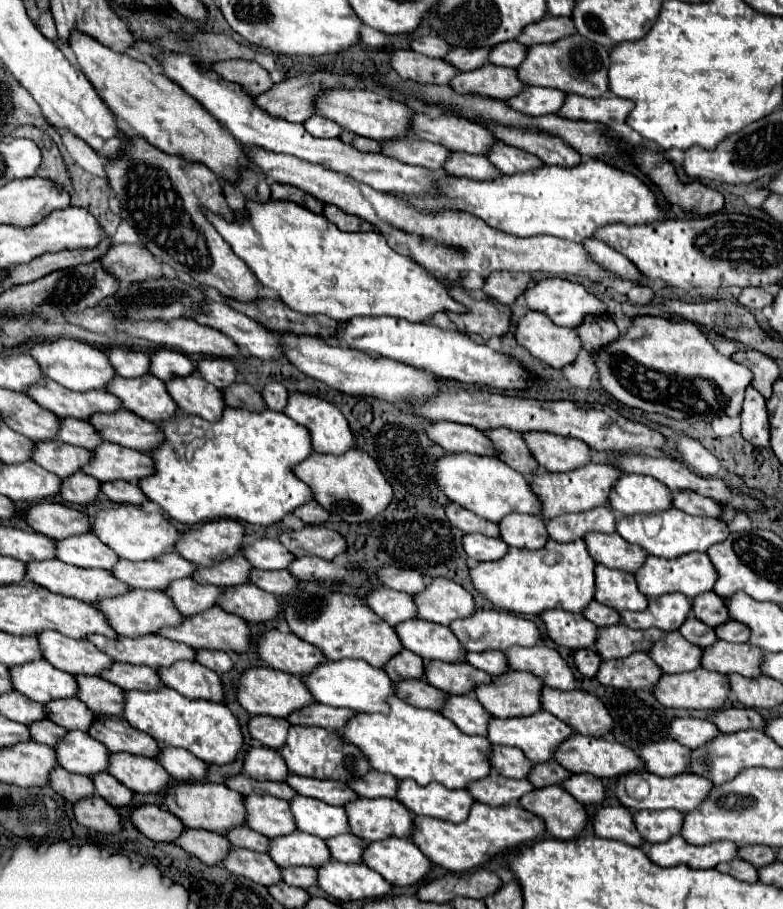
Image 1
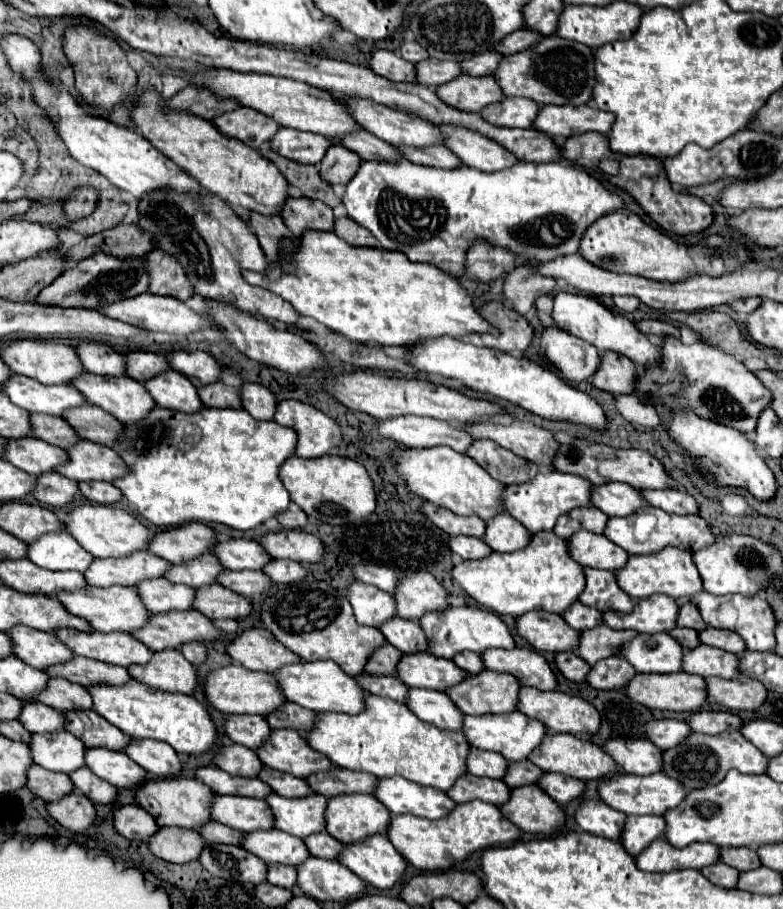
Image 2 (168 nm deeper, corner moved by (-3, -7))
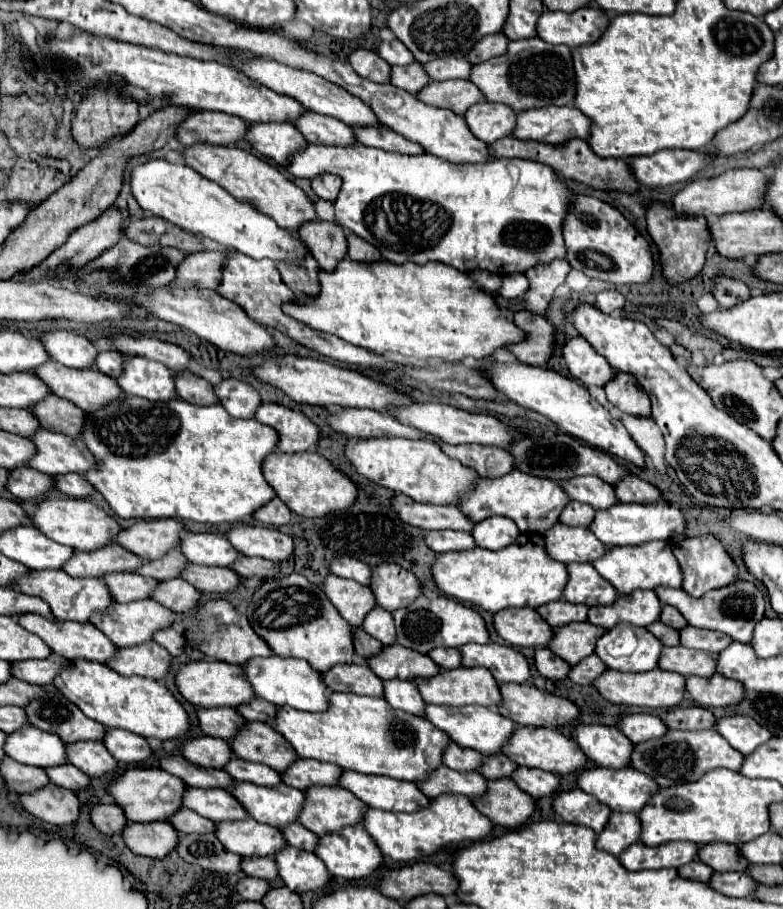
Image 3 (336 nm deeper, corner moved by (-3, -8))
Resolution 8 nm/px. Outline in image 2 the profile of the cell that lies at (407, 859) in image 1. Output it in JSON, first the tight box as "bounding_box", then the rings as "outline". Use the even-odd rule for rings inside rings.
{"bounding_box":[338,834,408,890],"outline":[[[380,834],[346,846],[342,858],[338,860],[380,890],[388,890],[398,884],[408,868],[406,858],[390,844],[386,836]]]}

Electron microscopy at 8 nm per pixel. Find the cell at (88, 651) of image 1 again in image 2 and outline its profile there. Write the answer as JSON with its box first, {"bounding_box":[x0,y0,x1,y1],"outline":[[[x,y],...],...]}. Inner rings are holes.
{"bounding_box":[10,626,74,670],"outline":[[[18,626],[10,630],[10,636],[14,636],[16,642],[16,656],[32,668],[48,670],[52,666],[66,664],[74,658],[74,652],[68,646],[64,646],[64,642],[58,642],[58,638],[54,638],[56,634],[34,630],[28,626]]]}

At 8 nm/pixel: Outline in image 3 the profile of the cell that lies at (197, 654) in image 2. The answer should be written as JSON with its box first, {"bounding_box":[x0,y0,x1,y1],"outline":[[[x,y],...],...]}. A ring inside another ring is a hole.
{"bounding_box":[152,627,184,655],"outline":[[[164,627],[152,635],[152,641],[156,641],[160,647],[164,647],[170,655],[180,655],[184,647],[184,635],[172,627]]]}

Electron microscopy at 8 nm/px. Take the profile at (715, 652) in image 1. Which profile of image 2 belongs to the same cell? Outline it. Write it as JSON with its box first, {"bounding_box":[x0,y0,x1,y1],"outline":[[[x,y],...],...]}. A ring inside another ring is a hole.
{"bounding_box":[684,646,738,678],"outline":[[[698,646],[694,650],[686,650],[684,666],[686,672],[698,674],[702,678],[720,676],[720,678],[736,678],[738,670],[738,656],[720,648],[712,646]]]}

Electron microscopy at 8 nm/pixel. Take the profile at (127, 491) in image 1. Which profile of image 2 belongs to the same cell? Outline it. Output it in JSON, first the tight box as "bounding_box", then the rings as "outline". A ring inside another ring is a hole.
{"bounding_box":[80,482,122,504],"outline":[[[80,482],[80,492],[96,504],[116,504],[122,500],[122,492],[110,482]]]}

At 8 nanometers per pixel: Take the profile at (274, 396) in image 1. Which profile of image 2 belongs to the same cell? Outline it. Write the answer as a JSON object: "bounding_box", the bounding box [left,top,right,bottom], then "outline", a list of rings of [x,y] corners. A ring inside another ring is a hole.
{"bounding_box":[242,384,276,420],"outline":[[[244,384],[242,386],[244,408],[256,420],[272,420],[276,414],[276,398],[274,394],[260,384]]]}

